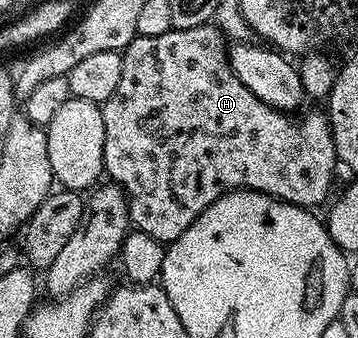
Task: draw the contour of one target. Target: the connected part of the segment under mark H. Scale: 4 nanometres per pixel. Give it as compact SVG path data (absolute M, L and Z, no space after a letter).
M210 23L191 27L190 29L172 28L168 33L158 37L134 37L132 43L121 53L123 59L123 76L119 79L119 87L111 99L107 99L101 105L103 115L103 159L105 160L104 172L112 184L119 185L125 190L129 198L129 219L132 228L138 233L146 233L148 237L153 237L156 241L168 243L179 239L195 219L199 219L201 212L215 199L219 199L225 193L233 193L237 189L250 189L271 195L280 201L286 201L292 205L301 205L307 210L312 210L313 205L317 205L329 193L329 188L333 185L333 172L339 169L335 143L333 142L333 132L329 126L329 118L324 112L309 113L305 117L305 122L300 125L297 121L292 121L288 112L272 109L263 99L255 99L243 83L231 71L229 66L229 51L227 48L227 38L216 24Z

